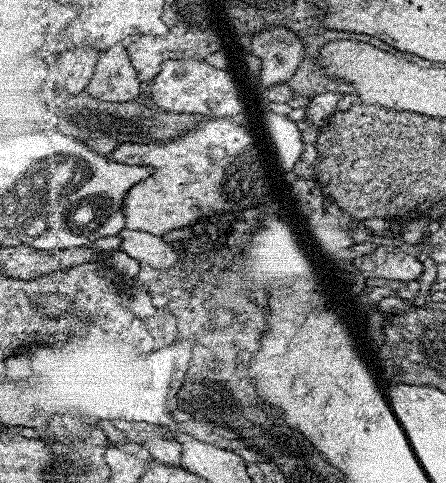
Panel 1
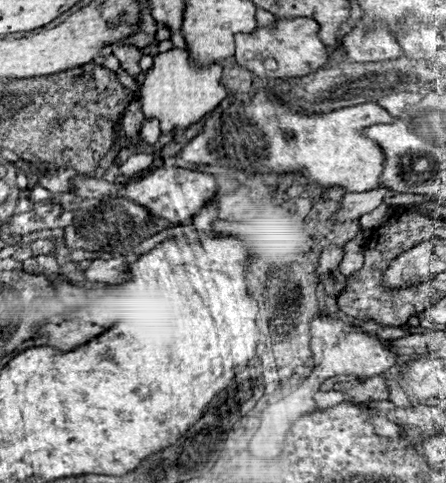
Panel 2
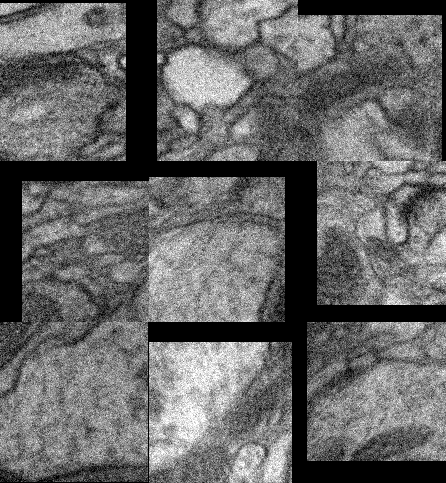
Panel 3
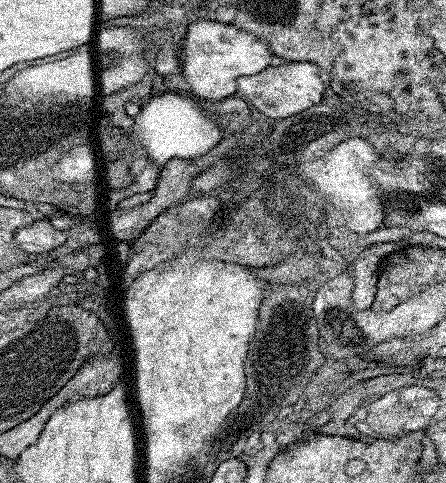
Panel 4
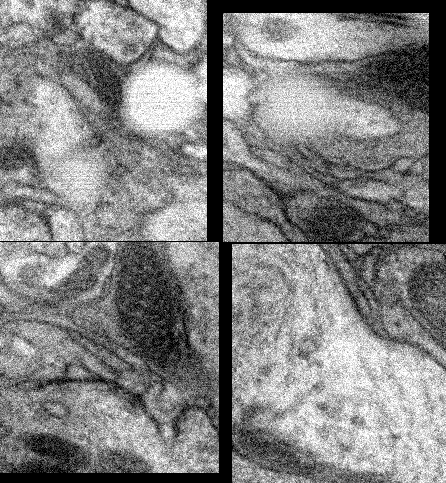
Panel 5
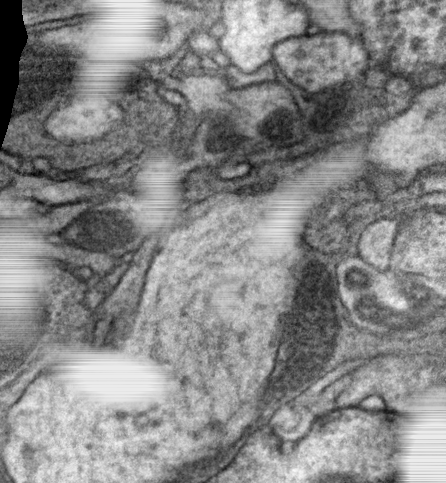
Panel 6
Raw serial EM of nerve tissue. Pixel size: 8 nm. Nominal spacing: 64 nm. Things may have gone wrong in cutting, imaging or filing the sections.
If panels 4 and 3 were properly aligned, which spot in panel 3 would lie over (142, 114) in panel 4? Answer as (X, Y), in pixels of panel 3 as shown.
(168, 65)

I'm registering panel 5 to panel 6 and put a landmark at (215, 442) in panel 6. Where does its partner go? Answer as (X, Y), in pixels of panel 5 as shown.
(252, 426)

